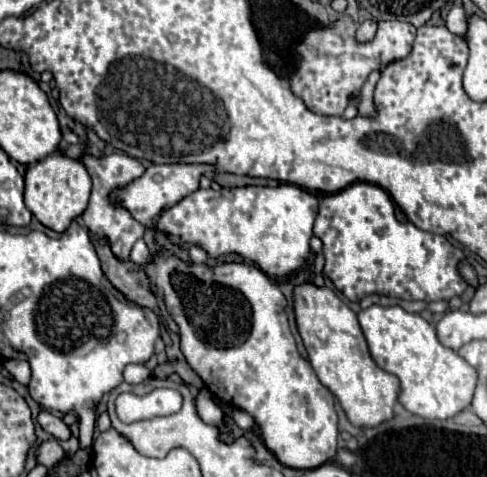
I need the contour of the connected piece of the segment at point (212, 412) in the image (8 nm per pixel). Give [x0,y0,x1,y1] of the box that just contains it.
[195,389,223,427]

